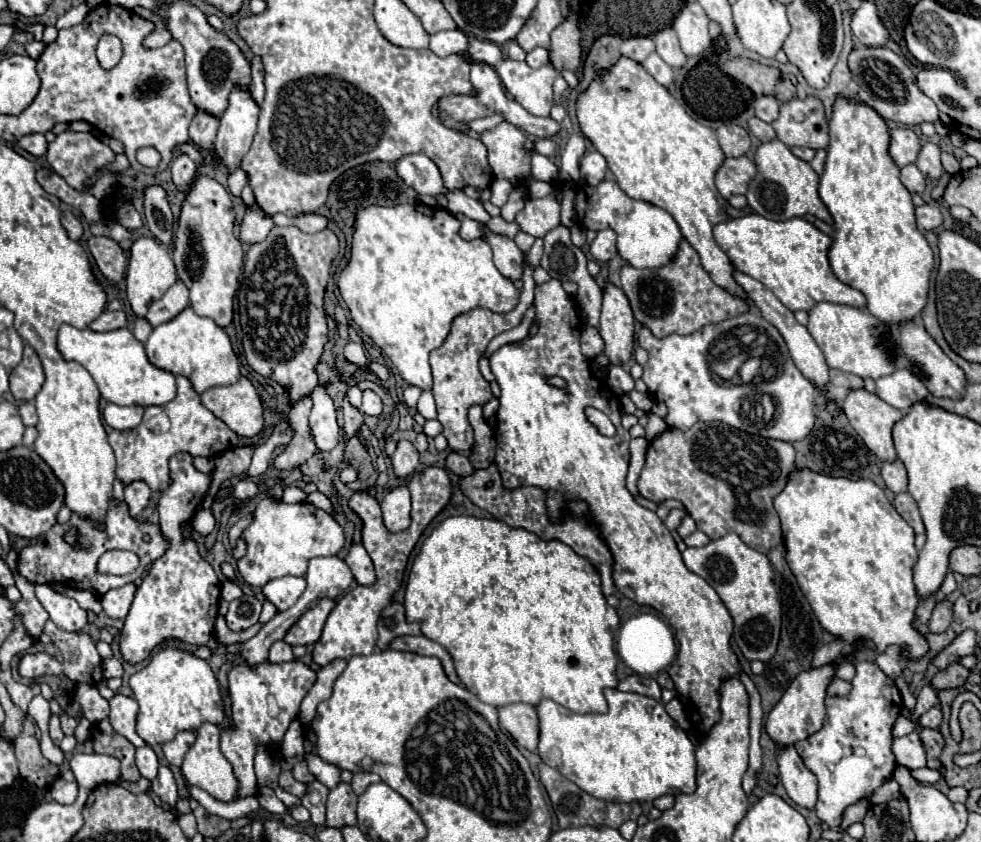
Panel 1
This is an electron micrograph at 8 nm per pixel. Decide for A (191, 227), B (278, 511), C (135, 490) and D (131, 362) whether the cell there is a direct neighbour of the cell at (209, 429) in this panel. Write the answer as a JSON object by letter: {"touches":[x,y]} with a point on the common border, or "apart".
{"A":"apart","B":"apart","C":{"touches":[144,483]},"D":{"touches":[173,397]}}

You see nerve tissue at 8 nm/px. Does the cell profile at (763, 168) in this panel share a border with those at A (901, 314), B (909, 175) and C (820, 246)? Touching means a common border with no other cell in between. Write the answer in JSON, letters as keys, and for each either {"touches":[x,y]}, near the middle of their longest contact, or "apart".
{"A":{"touches":[823,201]},"B":"apart","C":{"touches":[775,219]}}

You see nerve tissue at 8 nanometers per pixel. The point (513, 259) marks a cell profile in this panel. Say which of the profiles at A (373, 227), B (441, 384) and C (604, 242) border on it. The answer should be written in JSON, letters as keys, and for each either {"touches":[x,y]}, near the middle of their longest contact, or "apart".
{"A":{"touches":[494,262]},"B":{"touches":[523,266]},"C":"apart"}

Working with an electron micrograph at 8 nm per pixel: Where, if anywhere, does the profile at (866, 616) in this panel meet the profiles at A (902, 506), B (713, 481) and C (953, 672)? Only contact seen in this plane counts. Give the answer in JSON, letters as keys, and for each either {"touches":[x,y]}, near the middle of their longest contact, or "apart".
{"A":{"touches":[902,516]},"B":{"touches":[776,510]},"C":"apart"}

